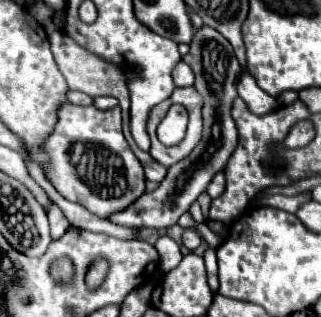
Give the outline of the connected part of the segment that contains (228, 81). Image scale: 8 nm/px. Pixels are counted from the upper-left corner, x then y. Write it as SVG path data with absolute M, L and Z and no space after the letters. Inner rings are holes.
M203 27L195 33L191 41L191 51L183 57L183 61L193 69L195 73L195 89L203 95L205 107L203 107L203 139L193 149L189 157L169 167L167 177L159 183L159 187L153 193L141 195L129 209L115 213L111 217L113 223L125 225L125 227L153 227L153 229L167 229L173 227L183 213L189 211L189 205L207 189L209 181L217 171L221 171L227 163L227 157L237 149L239 145L239 133L231 119L231 101L237 97L237 83L241 75L241 65L233 53L231 43L215 29Z

